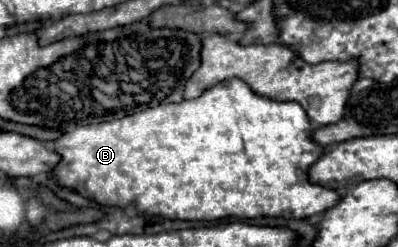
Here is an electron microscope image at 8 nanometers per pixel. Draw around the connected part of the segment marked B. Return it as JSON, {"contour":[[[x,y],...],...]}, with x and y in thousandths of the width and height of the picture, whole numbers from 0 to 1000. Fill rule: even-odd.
{"contour":[[[603,316],[563,324],[563,332],[543,340],[543,356],[528,356],[523,372],[513,372],[513,389],[487,397],[487,405],[457,405],[447,421],[402,421],[392,437],[367,437],[357,453],[312,470],[286,494],[201,510],[181,534],[166,534],[156,559],[136,567],[126,591],[156,632],[151,664],[136,680],[136,704],[156,753],[196,769],[206,794],[241,810],[261,834],[307,834],[307,842],[337,834],[337,842],[352,842],[367,866],[387,866],[387,874],[417,874],[417,883],[447,883],[447,891],[548,891],[548,883],[573,883],[573,874],[593,874],[593,883],[648,883],[648,874],[774,883],[774,874],[829,850],[859,802],[849,785],[849,769],[809,761],[799,745],[784,745],[774,721],[779,672],[819,615],[819,599],[784,567],[784,494],[774,486],[764,437],[749,413],[704,413],[704,405],[653,389]]]}

